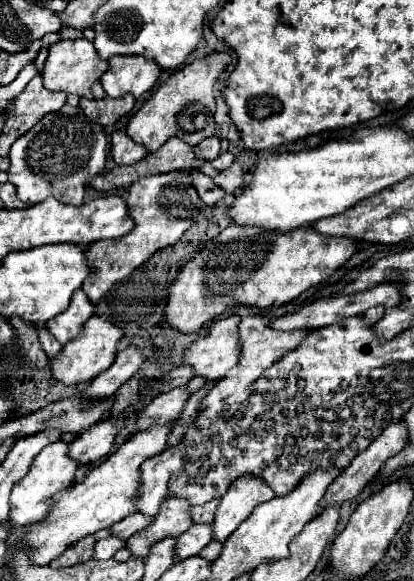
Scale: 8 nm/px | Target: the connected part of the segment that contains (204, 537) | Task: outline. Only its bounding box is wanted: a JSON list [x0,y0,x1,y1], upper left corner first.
[175,524,213,560]

